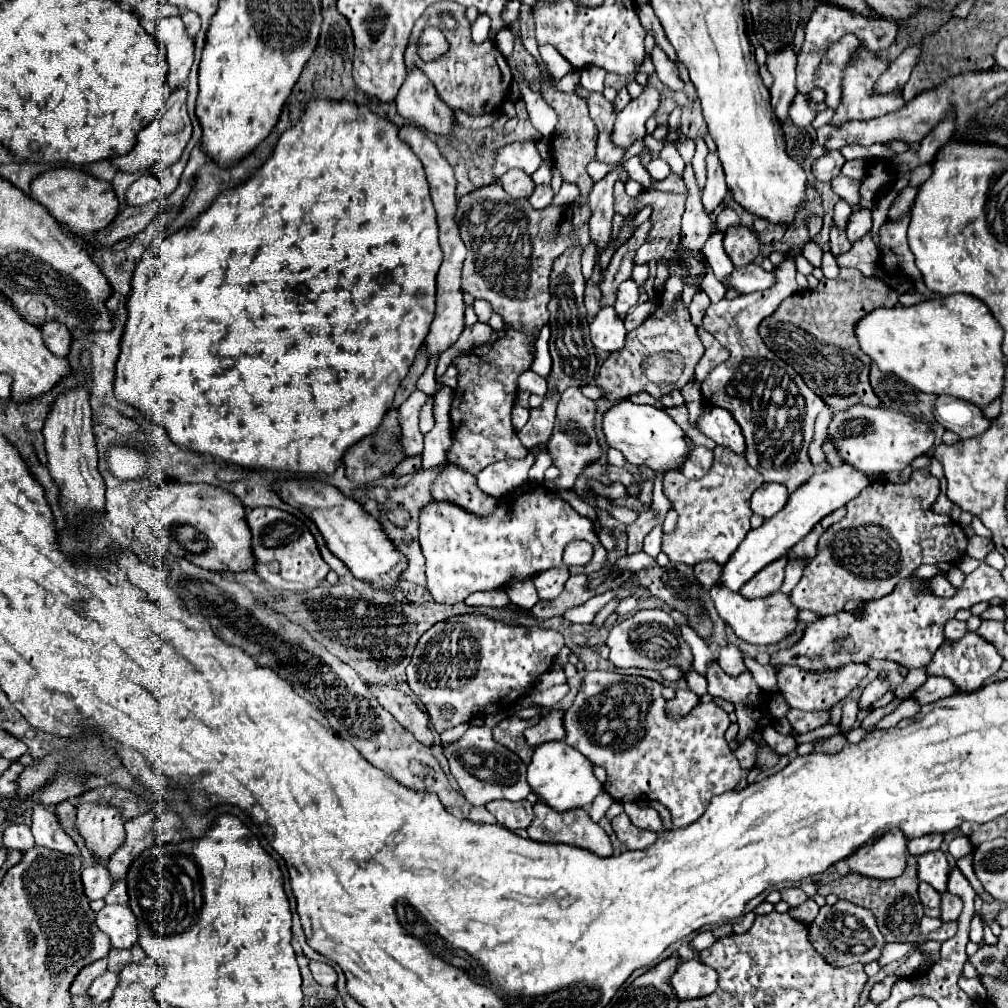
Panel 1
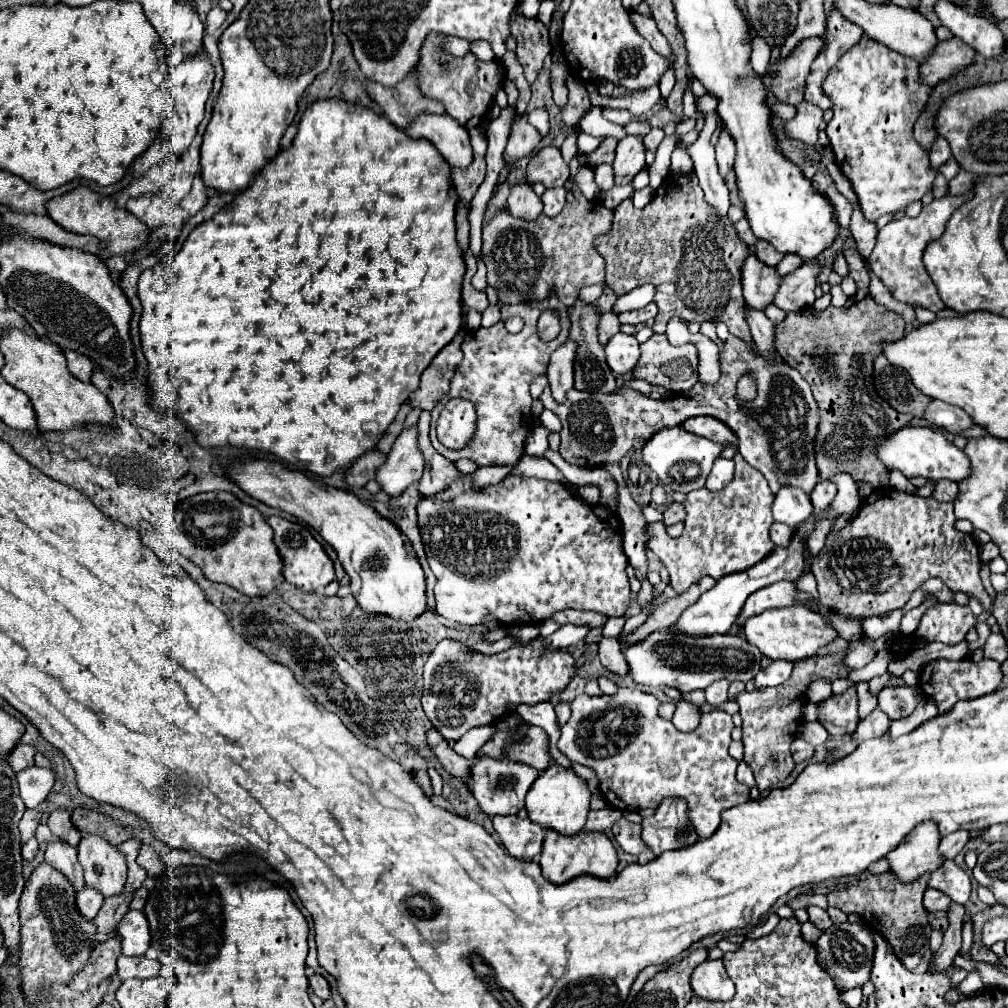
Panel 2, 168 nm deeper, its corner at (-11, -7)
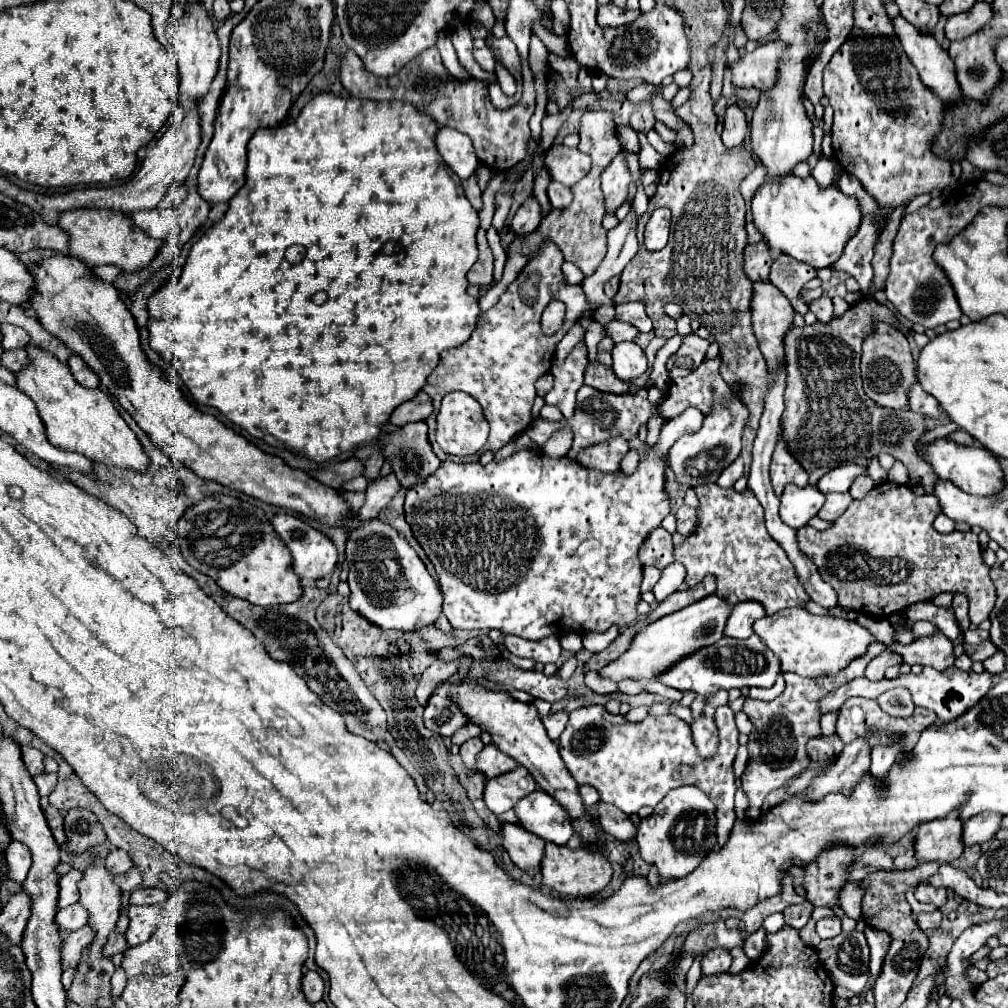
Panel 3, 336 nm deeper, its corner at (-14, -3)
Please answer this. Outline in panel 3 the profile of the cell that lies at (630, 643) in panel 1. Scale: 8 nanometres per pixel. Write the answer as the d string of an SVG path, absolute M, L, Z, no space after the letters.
M753 634L747 640L735 640L723 636L715 646L711 648L701 648L695 652L695 656L687 656L687 660L681 660L671 668L671 672L663 672L657 680L663 682L665 686L671 686L679 692L695 692L695 694L715 694L717 690L731 690L731 688L769 688L773 686L777 674L781 672L779 668L779 658L767 650L763 640Z

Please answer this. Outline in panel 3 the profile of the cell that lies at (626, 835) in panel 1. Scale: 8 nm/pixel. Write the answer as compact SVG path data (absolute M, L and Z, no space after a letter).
M599 800L597 802L597 818L599 818L599 824L605 830L605 834L611 834L613 838L617 838L621 842L631 840L637 832L631 818L625 812L621 812L619 808L615 808L613 804Z

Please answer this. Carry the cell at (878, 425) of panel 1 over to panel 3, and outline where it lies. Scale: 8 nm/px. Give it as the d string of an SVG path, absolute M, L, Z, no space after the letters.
M947 438L929 442L925 446L925 450L919 452L919 456L933 466L935 474L939 478L945 478L949 482L953 482L957 488L961 488L967 494L973 496L997 496L1003 492L1005 488L1005 478L1003 478L1003 470L997 462L997 458L993 454L989 454L985 448L981 446L959 446L955 442L949 442Z

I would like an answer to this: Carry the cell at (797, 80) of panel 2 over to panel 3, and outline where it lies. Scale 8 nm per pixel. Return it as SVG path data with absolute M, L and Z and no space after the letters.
M767 42L763 46L757 46L753 52L739 56L739 60L729 66L733 88L771 88L775 82L779 52L783 52L783 44Z

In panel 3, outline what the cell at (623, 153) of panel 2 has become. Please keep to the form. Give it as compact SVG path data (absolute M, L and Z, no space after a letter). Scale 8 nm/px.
M619 154L601 176L601 188L605 194L605 214L615 214L615 210L625 202L629 182L631 174L623 164L623 154Z

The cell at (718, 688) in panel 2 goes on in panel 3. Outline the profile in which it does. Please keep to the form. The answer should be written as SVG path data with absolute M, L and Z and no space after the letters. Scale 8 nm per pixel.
M715 692L715 696L697 696L689 706L693 714L691 732L701 758L713 758L717 752L719 736L715 726L715 710L723 704L727 704L727 692Z

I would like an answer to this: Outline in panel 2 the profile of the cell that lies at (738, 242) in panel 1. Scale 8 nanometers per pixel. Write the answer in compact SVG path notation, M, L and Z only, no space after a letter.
M750 252L744 258L740 270L742 270L742 290L744 290L746 304L764 310L764 306L772 302L772 296L776 294L776 288L780 284L778 270L774 266L760 262L754 252Z

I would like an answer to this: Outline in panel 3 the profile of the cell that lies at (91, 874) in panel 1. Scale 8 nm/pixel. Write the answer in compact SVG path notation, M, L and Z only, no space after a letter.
M71 904L57 912L55 922L61 932L75 932L87 924L87 912L83 912L83 908L79 908L79 904Z

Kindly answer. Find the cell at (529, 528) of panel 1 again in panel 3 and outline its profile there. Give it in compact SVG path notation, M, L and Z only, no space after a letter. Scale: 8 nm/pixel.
M689 408L681 416L675 416L667 420L661 428L657 444L643 454L643 460L639 462L637 470L633 474L621 474L621 470L605 474L599 470L591 470L581 466L573 458L549 458L539 450L521 450L511 454L505 460L489 462L483 466L481 462L469 462L469 464L455 464L455 462L443 462L437 472L431 476L419 480L419 484L411 486L405 494L405 520L413 530L413 536L429 556L429 560L435 566L435 572L439 576L439 586L443 590L445 602L443 602L443 614L449 618L453 628L459 630L501 630L503 634L515 634L525 640L541 640L545 636L563 636L569 632L575 632L579 636L589 632L607 632L611 626L627 628L637 620L637 602L641 600L641 578L643 578L643 566L639 562L639 548L647 540L649 532L653 532L657 526L661 526L663 518L671 512L669 494L665 492L665 470L667 470L667 454L675 440L679 440L683 434L697 432L703 424L703 412L695 412Z

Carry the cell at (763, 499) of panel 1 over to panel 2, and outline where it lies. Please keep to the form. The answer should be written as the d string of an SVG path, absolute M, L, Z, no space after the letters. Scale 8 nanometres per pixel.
M782 488L772 502L774 522L782 522L792 528L798 526L800 520L806 520L810 512L812 512L810 496L800 492L798 488Z

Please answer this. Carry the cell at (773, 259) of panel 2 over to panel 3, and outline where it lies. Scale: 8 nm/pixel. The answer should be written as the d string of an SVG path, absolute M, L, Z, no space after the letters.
M759 242L759 244L751 244L745 248L745 274L751 282L765 282L769 280L769 268L773 264L773 258L771 258L771 250L765 242Z

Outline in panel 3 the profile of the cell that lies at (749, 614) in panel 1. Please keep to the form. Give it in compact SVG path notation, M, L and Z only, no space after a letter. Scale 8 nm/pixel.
M787 608L787 612L765 616L757 620L753 628L755 634L763 638L767 648L775 652L775 656L779 656L783 672L793 672L813 680L837 674L851 660L863 656L867 648L875 642L875 636L857 622L833 616L813 616L805 608Z

